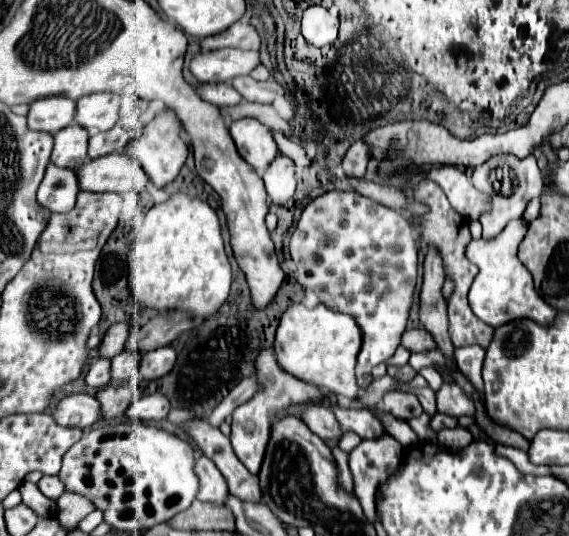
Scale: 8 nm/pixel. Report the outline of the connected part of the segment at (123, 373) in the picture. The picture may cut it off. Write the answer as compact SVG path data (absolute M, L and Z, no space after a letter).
M123 350L121 354L113 356L111 358L111 376L113 376L113 380L127 380L127 378L137 376L139 362L141 362L141 352Z

